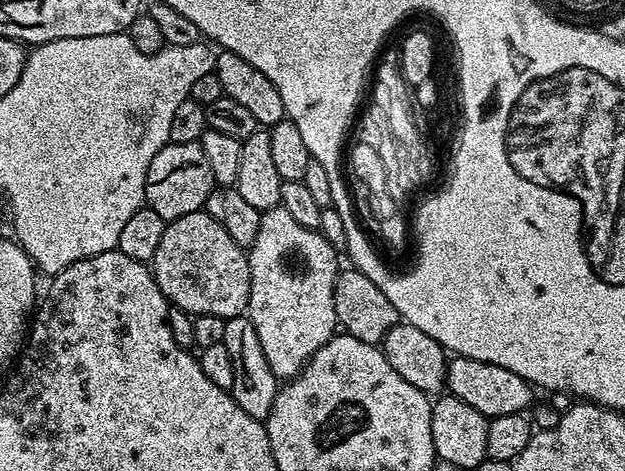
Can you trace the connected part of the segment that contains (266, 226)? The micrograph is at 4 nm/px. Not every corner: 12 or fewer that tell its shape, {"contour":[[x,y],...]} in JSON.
{"contour":[[280,207],[247,316],[278,379],[335,335],[338,250]]}

